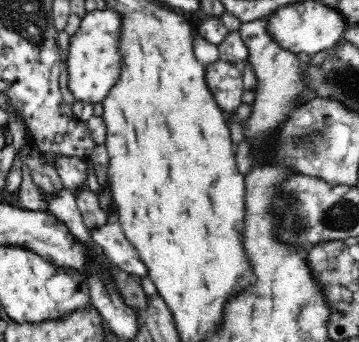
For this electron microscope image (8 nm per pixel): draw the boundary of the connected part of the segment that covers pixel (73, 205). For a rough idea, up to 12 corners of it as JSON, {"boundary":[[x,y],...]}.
{"boundary":[[66,189],[48,200],[48,211],[73,235],[92,242],[76,198]]}

